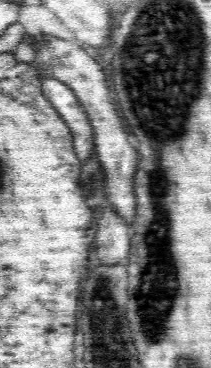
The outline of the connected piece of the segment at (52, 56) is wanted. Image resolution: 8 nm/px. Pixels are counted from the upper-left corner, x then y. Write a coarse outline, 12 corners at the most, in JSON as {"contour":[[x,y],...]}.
{"contour":[[39,35],[32,62],[67,84],[91,120],[104,194],[129,224],[138,154],[101,62]]}

